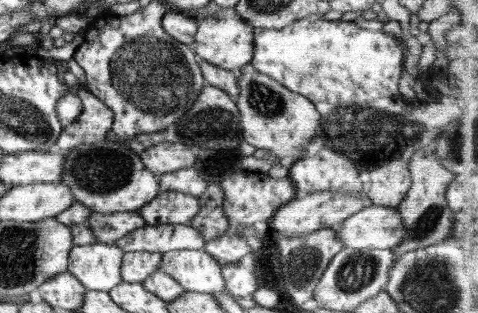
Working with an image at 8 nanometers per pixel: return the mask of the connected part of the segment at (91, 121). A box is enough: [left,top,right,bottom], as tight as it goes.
[56,87,114,152]

